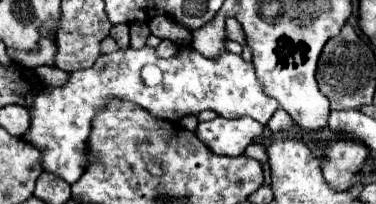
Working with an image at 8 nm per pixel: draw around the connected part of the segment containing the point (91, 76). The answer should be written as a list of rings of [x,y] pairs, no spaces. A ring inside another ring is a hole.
[[[152,47],[118,49],[114,53],[102,55],[92,69],[70,73],[66,85],[48,87],[36,95],[32,123],[24,139],[42,149],[44,169],[50,169],[54,175],[66,181],[78,181],[82,177],[90,165],[86,141],[90,135],[92,119],[106,107],[106,101],[112,97],[132,101],[146,109],[152,117],[164,121],[178,121],[184,115],[196,115],[206,109],[216,111],[216,119],[198,123],[196,135],[214,153],[230,157],[242,155],[250,143],[260,139],[266,121],[280,107],[272,97],[264,95],[262,85],[254,75],[254,67],[230,51],[218,59],[200,57],[200,53],[194,53],[194,49],[188,53],[178,51],[170,59],[158,59]]]

